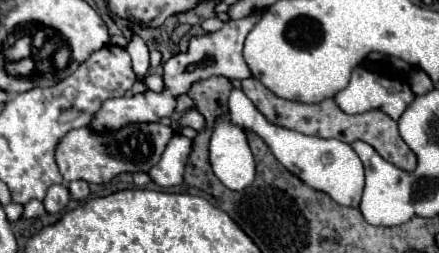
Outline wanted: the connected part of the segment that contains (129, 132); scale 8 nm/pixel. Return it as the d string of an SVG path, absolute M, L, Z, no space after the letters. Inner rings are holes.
M147 122L147 124L127 124L119 130L105 130L95 132L89 126L71 130L63 142L57 146L55 158L65 178L65 184L73 180L85 180L89 184L107 184L121 172L149 172L155 166L171 140L173 130L163 126L161 122Z

